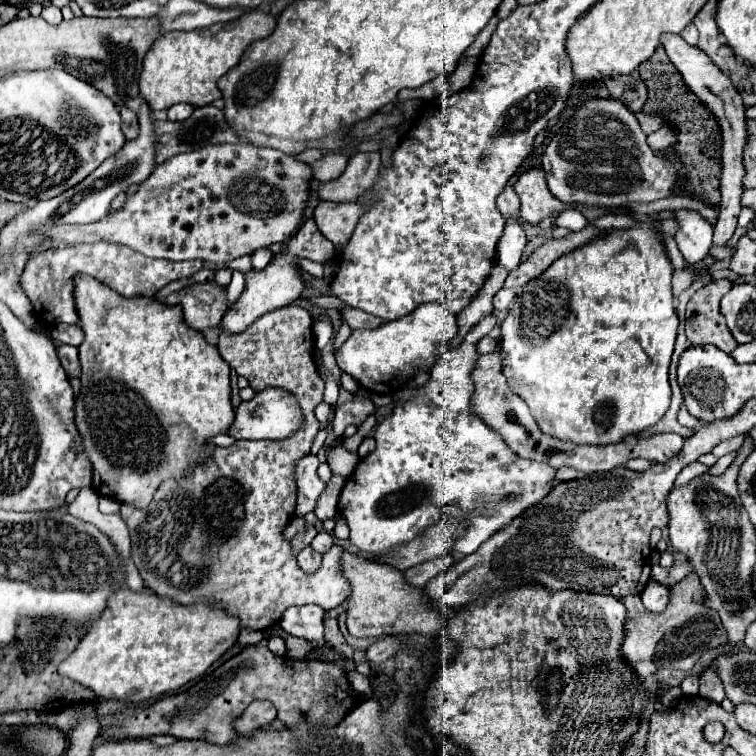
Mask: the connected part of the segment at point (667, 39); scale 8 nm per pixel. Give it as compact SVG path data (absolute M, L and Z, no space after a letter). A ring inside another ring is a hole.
M662 34L660 38L670 62L678 68L678 72L684 76L684 82L690 86L690 90L710 108L710 112L718 118L722 136L724 136L724 146L722 146L722 180L720 180L720 192L722 192L722 202L720 202L720 214L718 222L714 226L714 244L716 246L726 246L730 236L736 230L736 220L740 214L740 196L744 192L744 162L742 162L742 152L744 144L748 140L748 118L746 118L746 106L742 102L742 96L736 92L732 86L730 78L710 60L704 50L698 46L688 46L688 42L682 40L680 34Z

